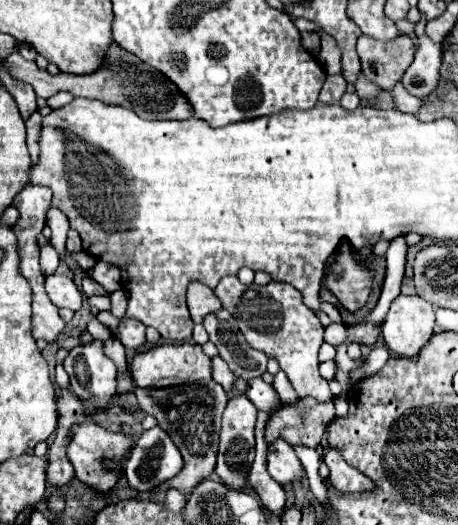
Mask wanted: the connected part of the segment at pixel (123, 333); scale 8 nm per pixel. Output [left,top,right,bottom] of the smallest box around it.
[116,317,144,349]

